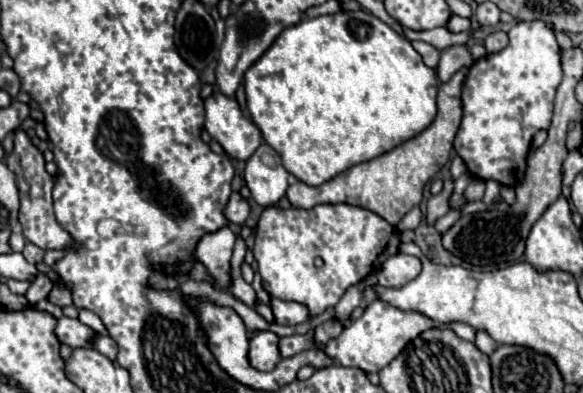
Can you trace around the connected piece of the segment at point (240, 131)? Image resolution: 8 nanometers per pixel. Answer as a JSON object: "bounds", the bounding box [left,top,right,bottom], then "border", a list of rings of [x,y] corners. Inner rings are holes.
{"bounds":[204,90,262,160],"border":[[[214,90],[212,96],[204,100],[206,120],[204,128],[208,134],[224,148],[230,158],[248,160],[262,142],[262,132],[254,122],[250,122],[234,98],[224,96]]]}

